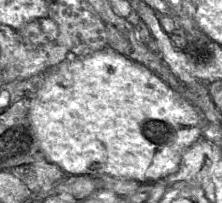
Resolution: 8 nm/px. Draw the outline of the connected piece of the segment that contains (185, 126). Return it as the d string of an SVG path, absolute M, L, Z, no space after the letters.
M109 47L86 56L71 56L50 71L30 98L28 116L31 129L41 153L48 162L60 167L65 174L89 176L111 175L135 180L141 184L153 183L175 173L180 167L183 153L202 137L202 118L190 101L173 90L147 67Z

